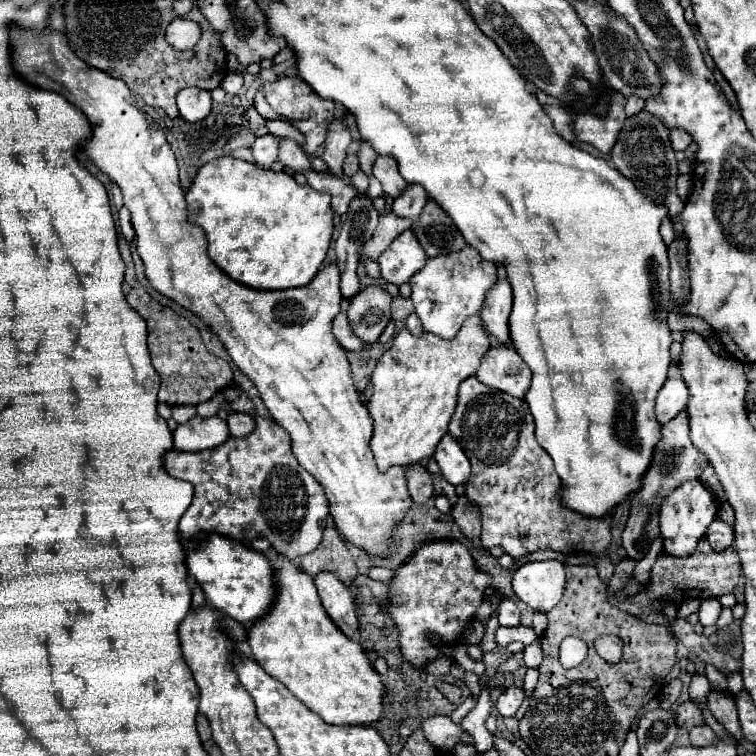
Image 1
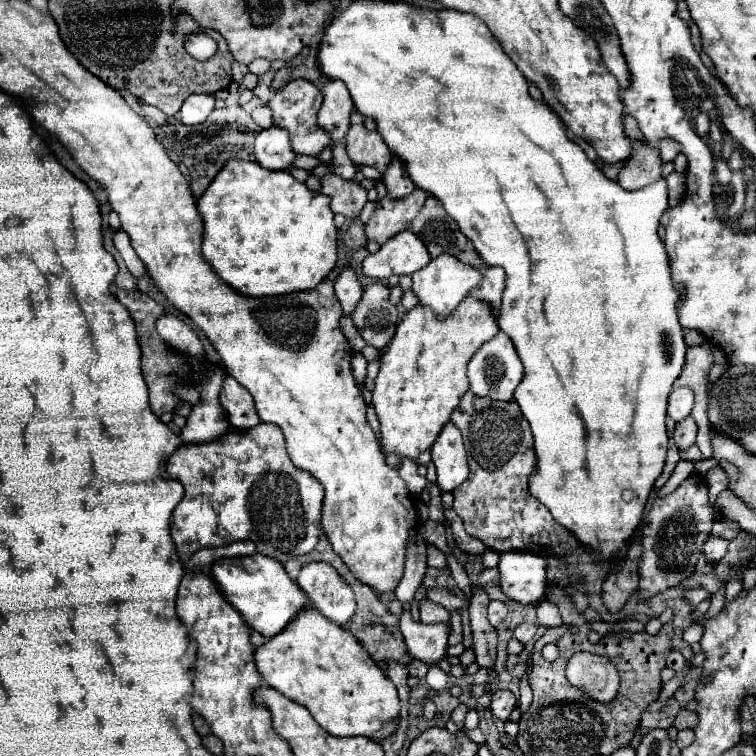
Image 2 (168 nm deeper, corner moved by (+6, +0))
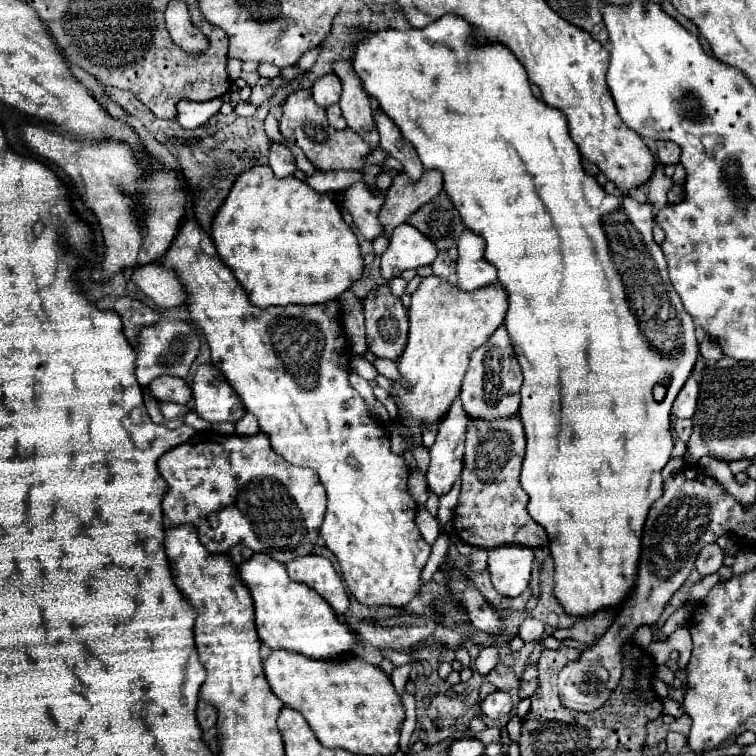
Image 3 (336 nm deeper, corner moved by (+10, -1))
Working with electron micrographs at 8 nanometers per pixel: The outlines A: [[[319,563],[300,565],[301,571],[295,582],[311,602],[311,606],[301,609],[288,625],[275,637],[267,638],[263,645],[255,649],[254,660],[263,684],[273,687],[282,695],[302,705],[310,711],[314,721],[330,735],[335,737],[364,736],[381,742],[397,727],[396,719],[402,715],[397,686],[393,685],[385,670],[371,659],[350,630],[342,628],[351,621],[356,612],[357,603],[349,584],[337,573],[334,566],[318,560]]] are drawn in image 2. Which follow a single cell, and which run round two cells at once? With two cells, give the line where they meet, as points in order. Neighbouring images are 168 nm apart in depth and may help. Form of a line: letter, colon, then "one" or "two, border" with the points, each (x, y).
A: two, border (311, 606), (315, 606), (328, 619), (341, 626)

